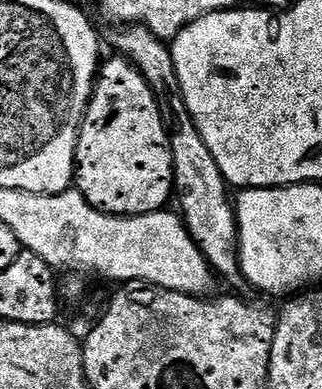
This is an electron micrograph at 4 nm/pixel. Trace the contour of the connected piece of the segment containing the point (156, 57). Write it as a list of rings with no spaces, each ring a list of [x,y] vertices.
[[[138,24],[112,30],[115,30],[111,34],[111,42],[115,45],[114,53],[126,58],[139,69],[157,100],[161,120],[167,129],[169,148],[173,152],[173,198],[176,203],[179,201],[177,210],[183,225],[191,233],[191,239],[207,259],[207,265],[212,271],[235,289],[232,291],[239,292],[239,289],[244,289],[245,279],[243,270],[239,267],[239,227],[235,224],[233,198],[232,195],[227,195],[229,187],[221,168],[217,168],[217,160],[213,160],[209,144],[201,140],[201,132],[197,132],[197,124],[185,104],[181,80],[177,80],[177,68],[173,64],[171,47],[164,39]]]

